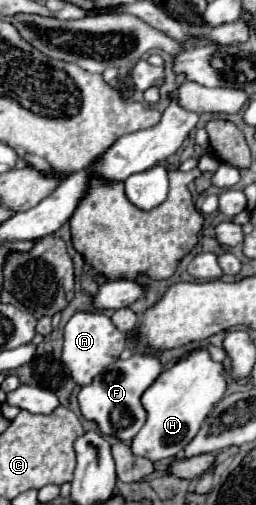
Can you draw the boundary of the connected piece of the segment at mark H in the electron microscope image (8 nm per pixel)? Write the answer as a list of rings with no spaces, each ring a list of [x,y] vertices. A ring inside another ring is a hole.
[[[196,351],[180,359],[172,369],[164,369],[154,385],[150,385],[150,389],[146,389],[142,395],[142,403],[148,411],[148,421],[134,437],[132,453],[150,461],[178,457],[198,433],[214,403],[222,399],[224,391],[224,369],[220,363],[214,363],[206,351]]]

